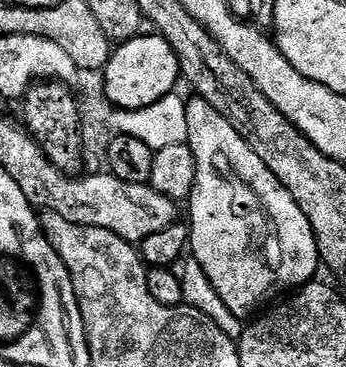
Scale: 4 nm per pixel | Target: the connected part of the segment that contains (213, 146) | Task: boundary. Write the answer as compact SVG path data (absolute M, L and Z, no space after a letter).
M198 96L186 99L187 141L185 145L191 149L195 157L195 183L191 189L189 205L191 205L191 222L189 221L189 250L193 258L200 262L218 296L225 302L228 315L243 318L246 314L254 315L259 305L274 290L299 288L312 281L319 270L321 255L315 239L313 228L297 208L297 200L289 196L287 189L265 168L261 156L253 152L253 148L233 128L233 124L209 100Z

